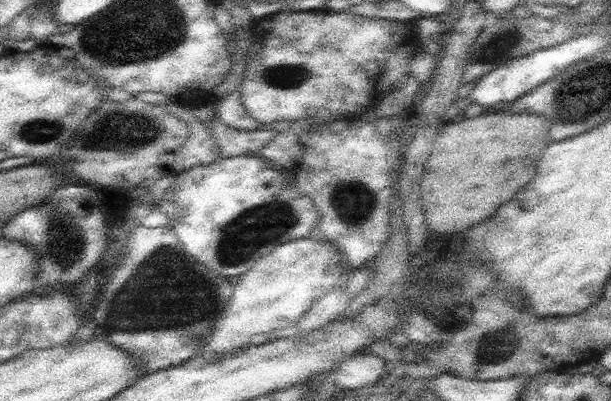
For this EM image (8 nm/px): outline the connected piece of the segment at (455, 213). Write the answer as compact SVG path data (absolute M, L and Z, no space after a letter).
M485 110L478 117L462 119L460 123L446 121L424 164L420 180L430 233L464 232L492 217L498 207L530 184L542 151L551 144L550 128L548 119L542 115L502 110L498 113Z

